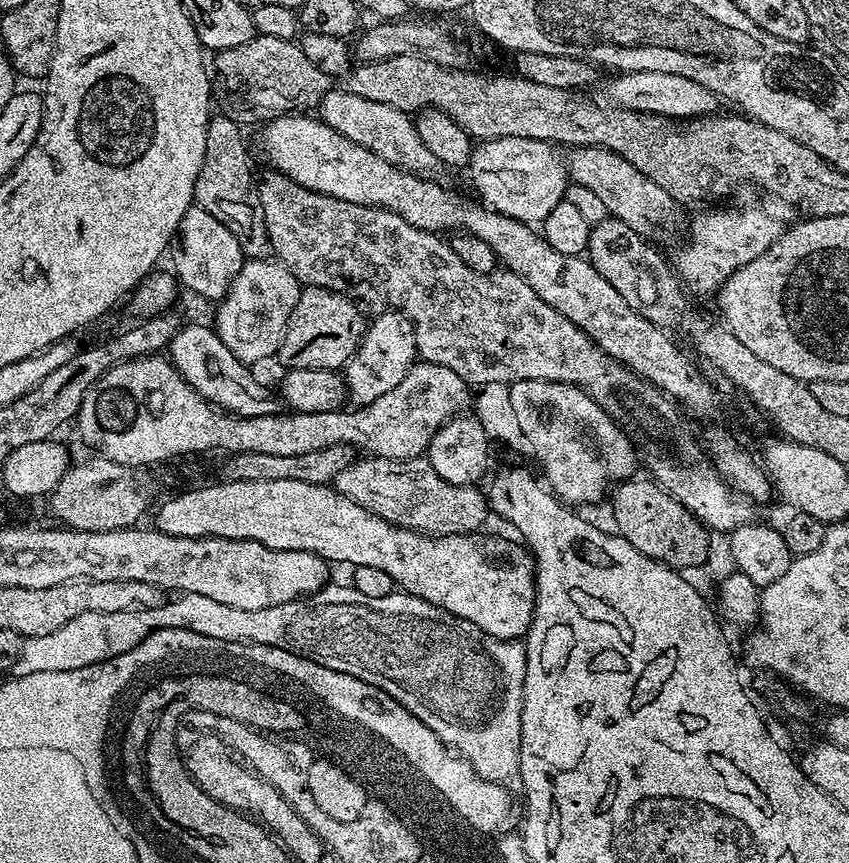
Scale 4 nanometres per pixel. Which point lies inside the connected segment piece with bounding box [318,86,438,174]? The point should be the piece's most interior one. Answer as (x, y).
(391, 133)

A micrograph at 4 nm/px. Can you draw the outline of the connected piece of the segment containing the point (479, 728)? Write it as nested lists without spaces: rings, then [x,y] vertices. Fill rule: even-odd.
[[[329,583],[307,598],[291,600],[282,606],[270,606],[266,610],[238,610],[206,598],[206,594],[180,594],[172,604],[172,620],[168,620],[168,608],[138,608],[132,612],[83,612],[66,626],[50,630],[50,634],[29,636],[20,645],[19,667],[30,674],[42,670],[78,670],[82,666],[97,664],[103,660],[124,654],[138,642],[145,640],[157,628],[192,628],[198,634],[218,638],[225,642],[265,644],[284,648],[308,657],[324,668],[362,678],[367,684],[378,686],[390,694],[414,718],[418,718],[453,753],[464,757],[476,772],[478,766],[490,768],[490,782],[503,784],[512,790],[520,784],[520,723],[522,722],[522,698],[526,678],[525,645],[520,640],[500,640],[482,631],[474,622],[458,618],[444,608],[434,606],[403,590],[396,590],[388,597],[368,598],[351,587],[340,589]]]

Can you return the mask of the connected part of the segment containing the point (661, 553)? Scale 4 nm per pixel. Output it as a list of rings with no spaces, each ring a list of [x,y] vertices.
[[[650,478],[640,479],[621,481],[611,491],[615,531],[652,560],[666,564],[673,570],[696,568],[706,563],[709,529],[689,508],[673,500],[657,482]]]

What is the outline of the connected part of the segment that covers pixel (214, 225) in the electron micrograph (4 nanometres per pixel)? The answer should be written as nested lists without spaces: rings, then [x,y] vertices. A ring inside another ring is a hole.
[[[198,206],[190,207],[186,214],[182,214],[182,222],[170,245],[171,256],[171,267],[177,281],[183,287],[185,284],[194,295],[211,302],[223,300],[246,259],[238,246],[238,238],[234,238],[234,234],[230,234],[230,230],[226,230],[226,226],[222,226],[214,214],[206,214],[206,210]]]

